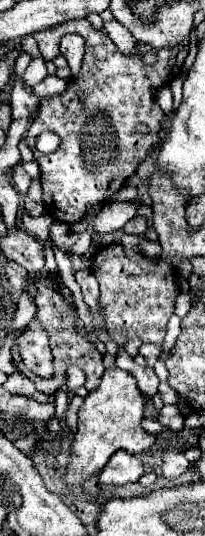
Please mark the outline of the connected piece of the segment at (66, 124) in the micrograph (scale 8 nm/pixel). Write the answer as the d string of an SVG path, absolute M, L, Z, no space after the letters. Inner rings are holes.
M87 18L81 20L69 20L57 28L45 30L45 32L37 32L33 34L39 50L43 54L43 58L57 58L59 52L59 42L65 34L81 34L85 38L85 56L83 56L83 64L81 64L81 72L75 80L69 80L69 88L65 90L65 96L53 96L53 98L45 98L41 100L39 106L39 114L33 118L25 140L29 142L29 148L33 150L35 162L41 168L41 186L43 186L43 202L47 212L65 224L75 224L83 218L85 210L91 204L105 204L111 202L115 192L125 184L125 180L137 170L139 162L149 154L151 146L157 144L157 132L159 132L159 124L165 118L165 114L161 112L161 108L155 104L153 96L157 92L157 88L161 88L163 84L169 84L183 66L183 60L187 56L187 48L161 48L161 50L153 50L147 44L139 44L139 52L151 52L157 56L155 64L145 64L141 60L141 54L133 56L123 56L117 46L109 40L105 30L93 30L91 24L87 22ZM137 124L147 124L149 132L147 134L139 134L135 130ZM45 130L53 130L61 136L61 146L55 152L49 154L41 154L36 148L36 139L41 132Z

